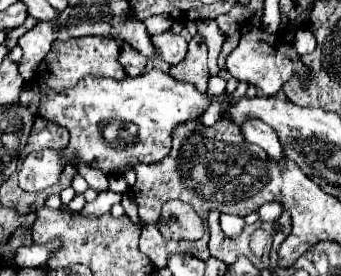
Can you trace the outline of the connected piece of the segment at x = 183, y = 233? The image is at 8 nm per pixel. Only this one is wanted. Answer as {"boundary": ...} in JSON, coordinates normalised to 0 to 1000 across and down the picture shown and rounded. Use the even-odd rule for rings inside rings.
{"boundary":[[[499,725],[478,743],[472,761],[475,804],[466,837],[475,855],[504,870],[581,870],[598,855],[598,804],[575,775],[575,761],[534,732]],[[499,783],[513,783],[510,804],[496,801]]]}

